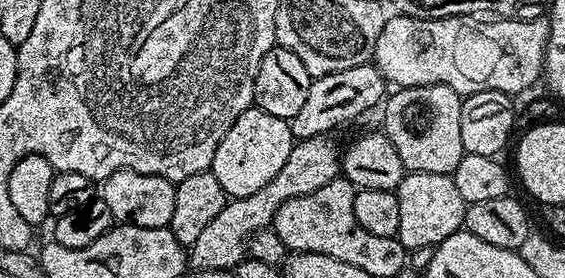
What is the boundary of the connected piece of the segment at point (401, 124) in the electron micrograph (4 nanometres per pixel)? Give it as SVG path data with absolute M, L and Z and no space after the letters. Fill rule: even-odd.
M440 82L428 86L405 86L394 92L395 95L392 93L382 103L381 130L393 148L397 148L404 171L454 175L464 155L461 144L461 95Z

